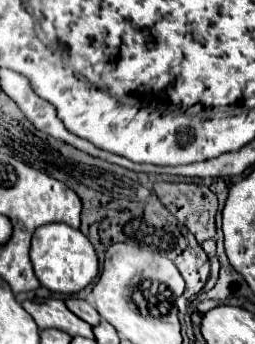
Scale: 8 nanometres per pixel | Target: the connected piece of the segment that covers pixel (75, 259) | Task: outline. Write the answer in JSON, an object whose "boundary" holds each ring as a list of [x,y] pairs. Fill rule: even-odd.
{"boundary":[[[63,223],[43,225],[33,233],[31,241],[31,263],[37,279],[43,287],[55,293],[75,295],[85,289],[99,273],[99,261],[91,241],[79,231]]]}

